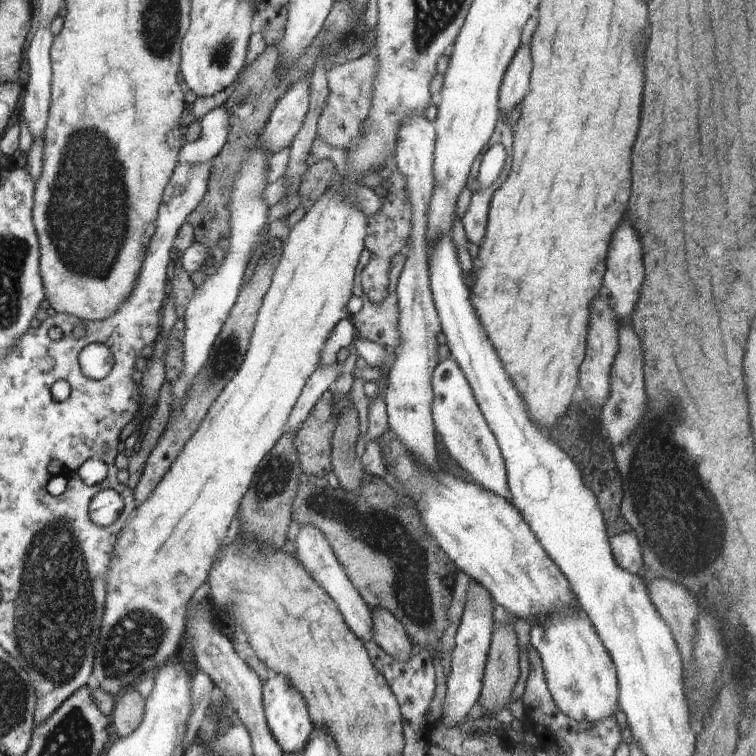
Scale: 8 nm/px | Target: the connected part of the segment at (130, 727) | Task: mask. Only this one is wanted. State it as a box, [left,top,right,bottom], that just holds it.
[110,685,145,737]

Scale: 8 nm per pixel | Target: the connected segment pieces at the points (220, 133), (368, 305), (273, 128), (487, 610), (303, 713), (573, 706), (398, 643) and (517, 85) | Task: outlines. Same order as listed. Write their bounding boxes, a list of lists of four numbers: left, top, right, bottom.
[[178,105,229,164],[350,248,405,351],[258,73,312,157],[440,582,493,727],[263,673,315,754],[530,612,618,723],[370,608,413,662],[499,44,531,116]]

